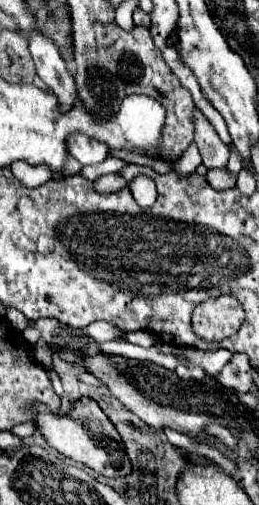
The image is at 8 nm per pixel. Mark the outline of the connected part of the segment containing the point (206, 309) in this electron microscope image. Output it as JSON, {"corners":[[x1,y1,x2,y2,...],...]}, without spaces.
{"corners":[[209,297,203,301,203,305,195,307,195,313,191,315,191,327,205,341,221,341,239,331,243,317,243,307,239,301,235,301,235,297]]}

